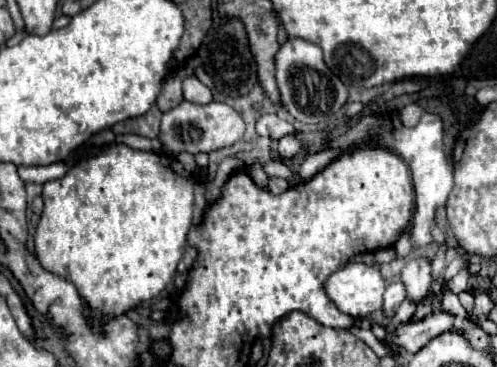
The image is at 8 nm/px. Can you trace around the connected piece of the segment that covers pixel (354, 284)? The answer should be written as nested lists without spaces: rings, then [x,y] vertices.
[[[351,262],[333,272],[323,288],[329,300],[349,316],[369,316],[383,306],[385,280],[375,266]]]

